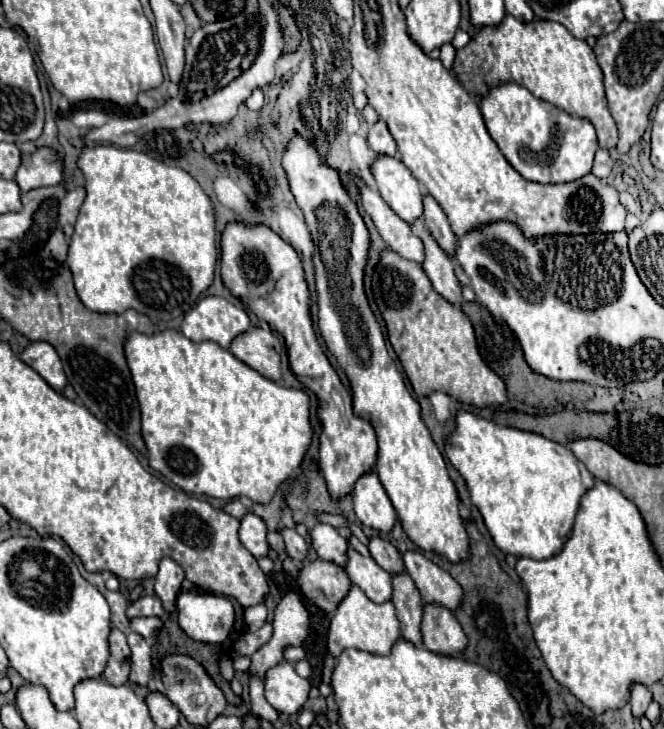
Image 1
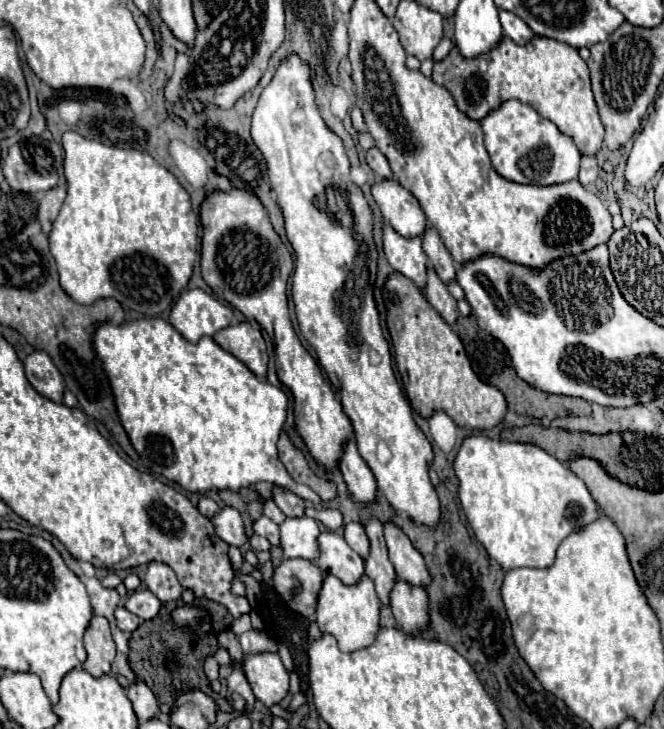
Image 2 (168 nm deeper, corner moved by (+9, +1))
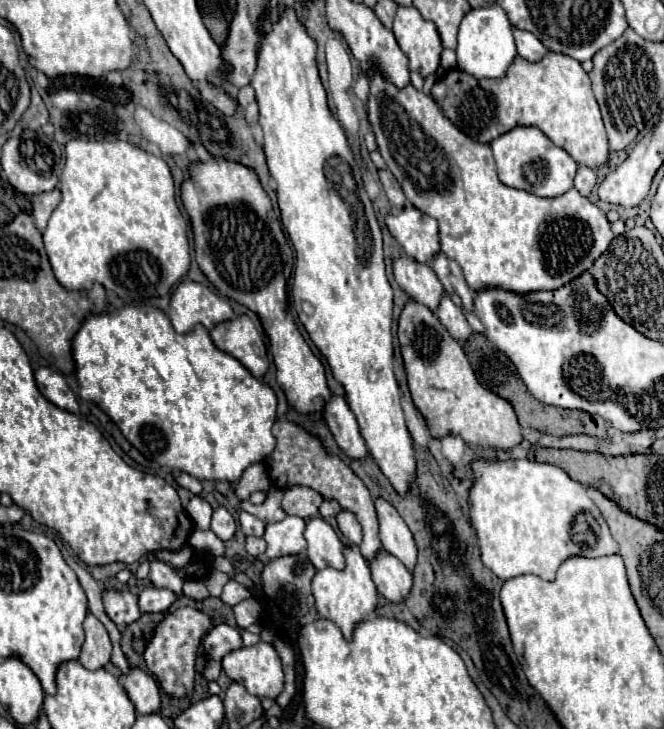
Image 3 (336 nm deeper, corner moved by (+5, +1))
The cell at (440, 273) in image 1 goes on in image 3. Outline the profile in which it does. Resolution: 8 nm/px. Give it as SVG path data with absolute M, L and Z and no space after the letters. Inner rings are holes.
M447 293L443 295L443 301L441 301L441 305L439 305L439 309L437 309L435 315L437 315L439 321L445 325L445 329L449 331L449 335L451 335L453 339L457 339L459 343L471 339L473 331L471 331L467 319L465 319L461 307L453 305L453 301L449 299Z

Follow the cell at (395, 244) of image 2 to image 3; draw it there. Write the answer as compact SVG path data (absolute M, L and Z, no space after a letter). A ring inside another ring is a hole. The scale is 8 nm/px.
M401 255L395 261L393 271L395 271L397 285L409 299L425 305L433 313L437 311L445 289L429 265L421 265L411 257Z

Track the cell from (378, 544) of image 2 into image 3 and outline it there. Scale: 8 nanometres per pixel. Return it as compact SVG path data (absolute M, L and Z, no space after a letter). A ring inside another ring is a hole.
M277 421L273 425L273 435L277 439L275 451L265 459L267 475L277 489L289 489L295 485L303 485L309 489L315 489L323 495L323 499L335 499L343 509L353 511L357 515L357 521L363 527L363 541L359 545L361 555L367 559L375 549L381 549L379 545L379 523L373 499L369 495L369 489L363 485L363 481L351 471L351 467L341 461L335 455L329 455L323 447L323 441L315 435L311 435L307 429L291 423L291 421Z

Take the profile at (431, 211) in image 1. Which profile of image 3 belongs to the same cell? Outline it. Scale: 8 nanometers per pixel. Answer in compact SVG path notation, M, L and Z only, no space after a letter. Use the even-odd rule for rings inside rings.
M439 253L435 257L435 261L433 261L433 271L437 273L437 277L443 283L445 291L449 295L457 293L461 297L461 301L463 301L463 309L473 311L473 291L469 289L459 265L455 261L447 259L443 253Z

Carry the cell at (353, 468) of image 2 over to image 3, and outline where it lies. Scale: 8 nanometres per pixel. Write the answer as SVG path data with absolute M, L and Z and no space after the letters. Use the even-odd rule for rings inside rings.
M331 395L323 407L323 417L339 447L353 459L365 459L367 447L359 433L357 419L341 395Z

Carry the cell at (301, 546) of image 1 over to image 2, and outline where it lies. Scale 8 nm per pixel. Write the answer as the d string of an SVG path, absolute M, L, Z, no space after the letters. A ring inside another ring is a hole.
M267 517L257 519L255 525L253 525L253 529L255 529L255 535L267 537L273 547L279 547L281 545L281 541L279 541L279 525L273 523L271 519L267 519Z

